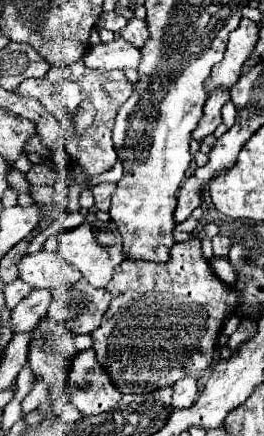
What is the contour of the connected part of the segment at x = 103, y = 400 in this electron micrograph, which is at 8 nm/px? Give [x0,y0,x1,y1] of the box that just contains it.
[65,348,123,416]

